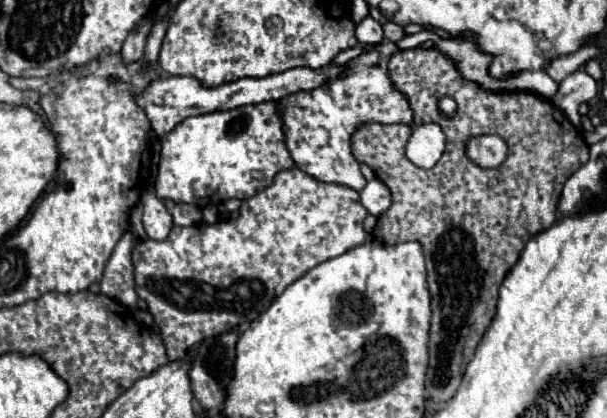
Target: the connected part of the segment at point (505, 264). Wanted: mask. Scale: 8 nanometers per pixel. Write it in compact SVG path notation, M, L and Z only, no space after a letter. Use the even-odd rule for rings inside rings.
M435 48L423 50L401 50L389 62L391 80L395 86L407 96L411 110L415 114L415 124L439 124L447 136L447 146L443 158L429 170L415 166L405 156L405 144L411 136L411 128L407 126L381 126L367 124L353 136L353 154L357 162L365 162L373 168L375 176L385 182L391 190L393 204L391 208L379 216L377 226L373 230L375 238L385 244L399 242L419 242L423 246L423 254L427 260L427 280L431 292L431 332L429 332L429 368L425 390L429 392L433 402L447 402L455 396L461 378L463 366L475 352L483 332L491 324L495 316L495 306L499 298L499 286L507 276L525 248L527 240L541 230L547 230L555 222L559 194L567 178L587 162L587 144L583 136L575 130L567 116L559 108L555 108L549 100L539 98L537 94L527 92L511 92L511 94L495 94L485 92L477 84L463 80L453 60L441 54ZM443 96L455 98L459 104L457 116L447 120L439 114L437 102ZM477 134L497 134L509 146L509 156L499 168L479 168L465 156L465 142Z

